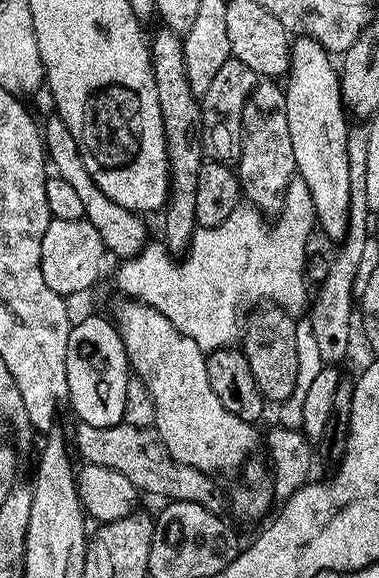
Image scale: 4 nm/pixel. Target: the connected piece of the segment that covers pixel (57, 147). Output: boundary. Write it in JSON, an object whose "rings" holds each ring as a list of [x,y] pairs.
{"rings":[[[51,117],[46,127],[44,123],[41,133],[42,142],[46,144],[46,158],[49,166],[53,170],[55,167],[58,170],[55,171],[57,178],[68,181],[68,185],[72,185],[73,191],[80,196],[80,201],[84,205],[84,217],[90,222],[92,229],[100,233],[100,241],[106,246],[107,252],[111,256],[118,255],[119,260],[132,259],[139,255],[148,242],[146,223],[142,220],[145,218],[139,212],[124,209],[124,205],[116,205],[112,197],[104,197],[104,193],[100,193],[96,181],[88,177],[88,169],[84,169],[84,161],[80,157],[80,151],[76,149],[72,133],[68,133],[68,127],[64,125],[62,119]]]}

